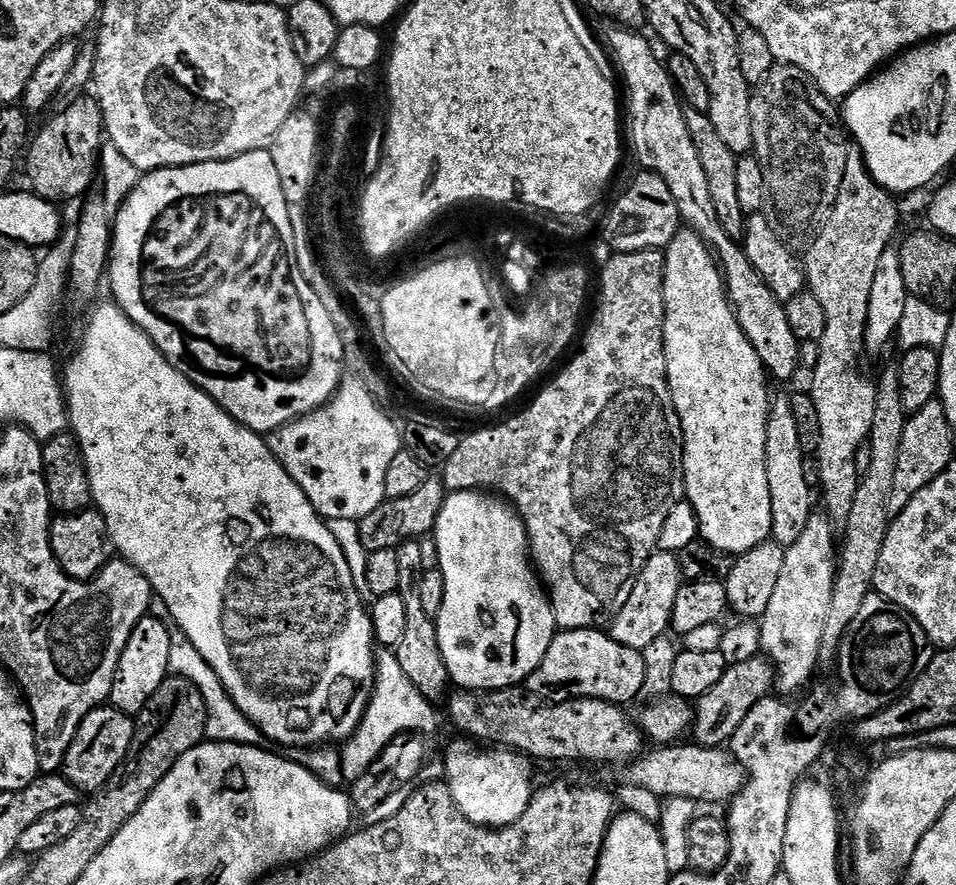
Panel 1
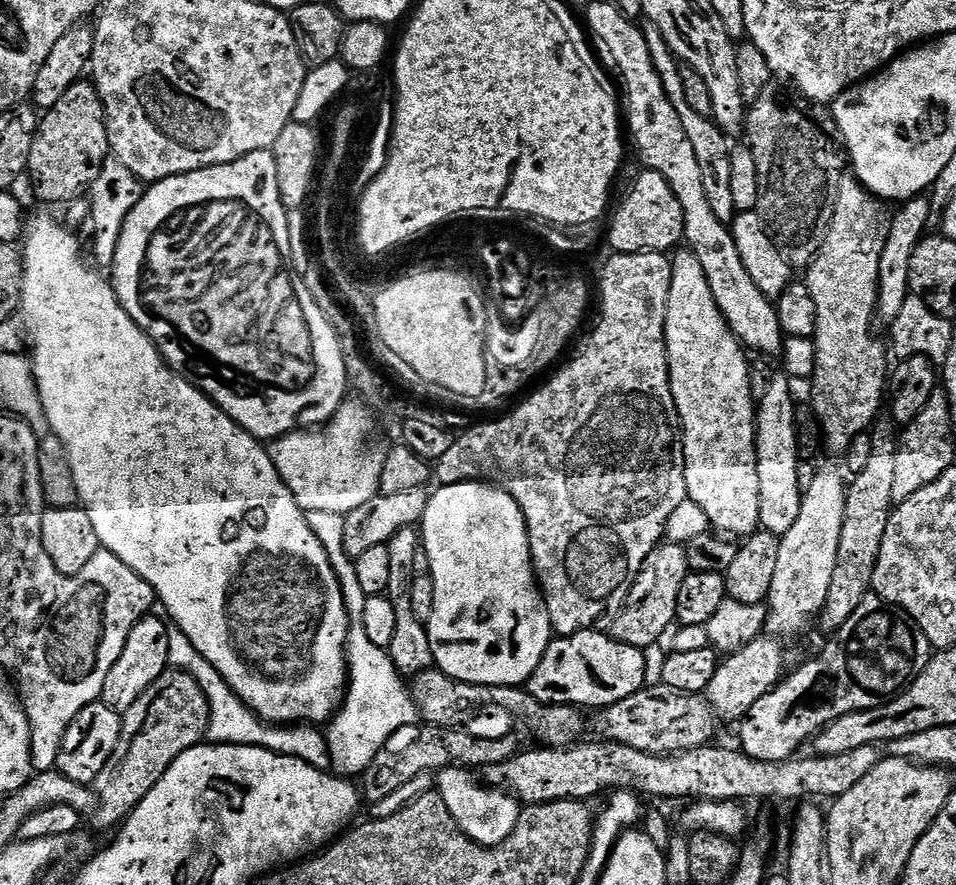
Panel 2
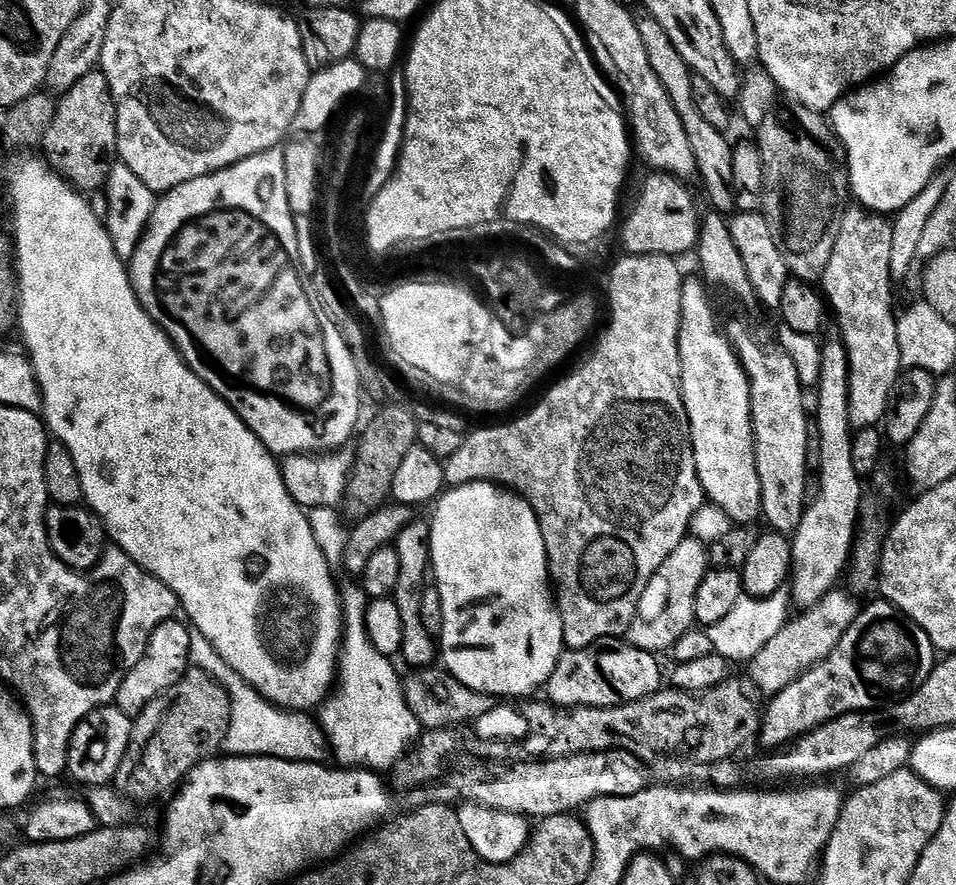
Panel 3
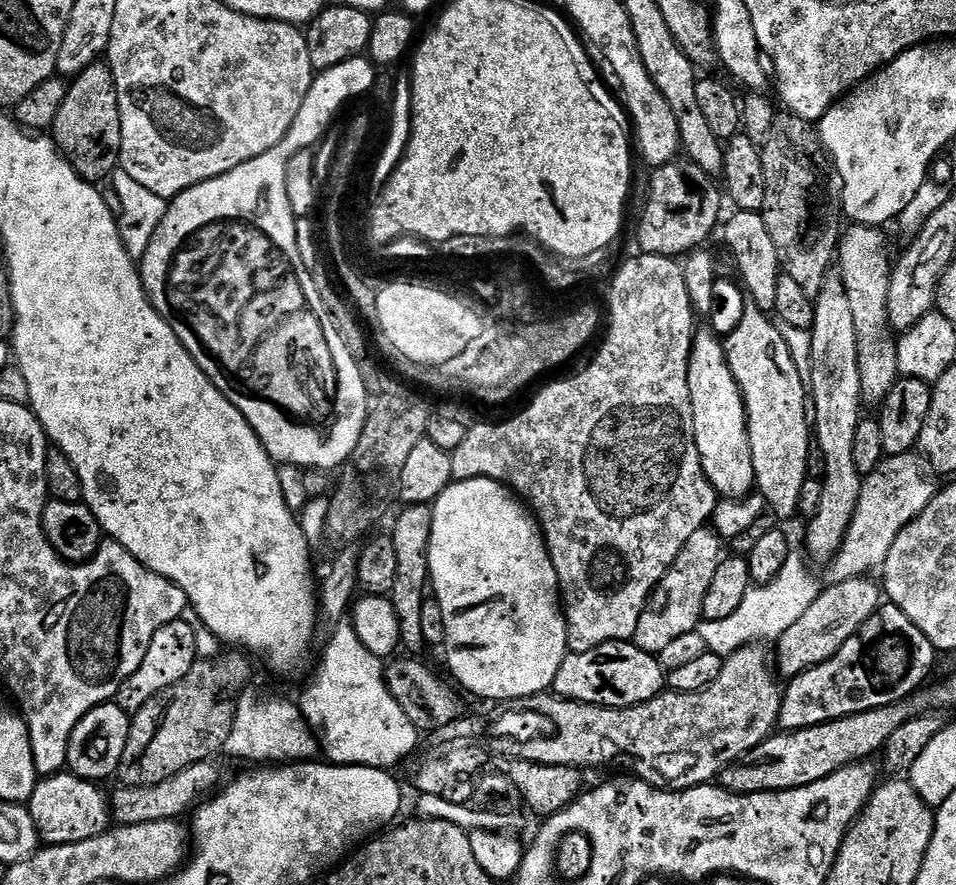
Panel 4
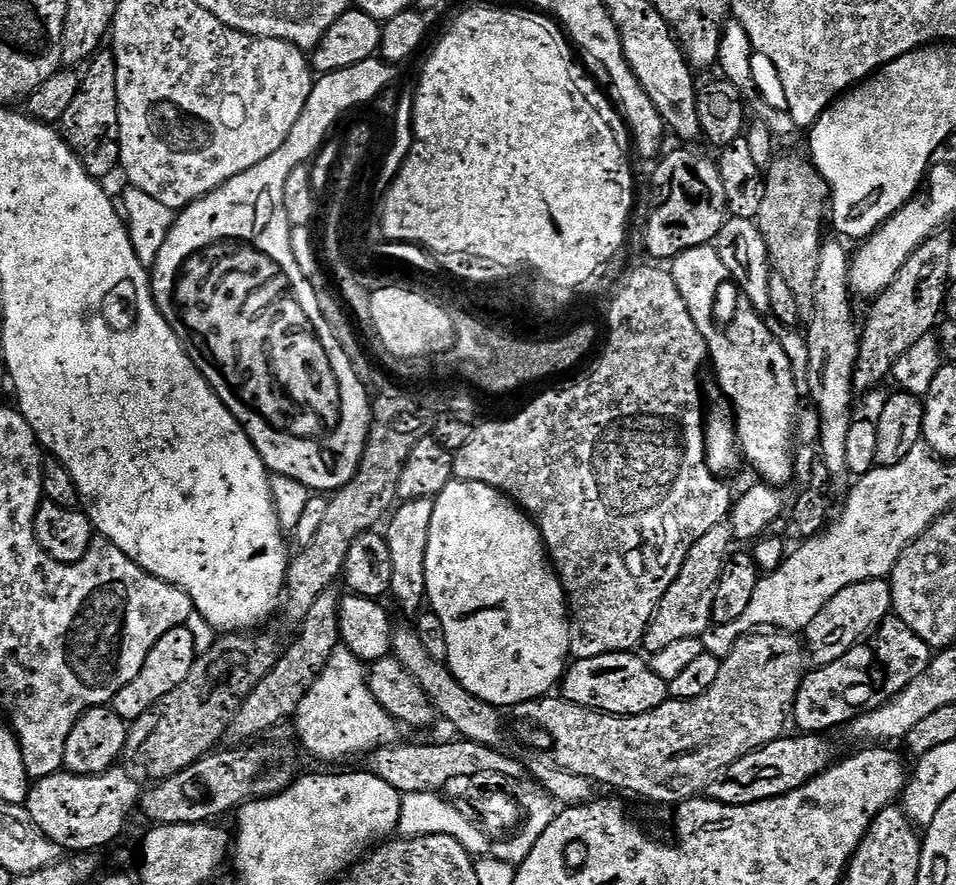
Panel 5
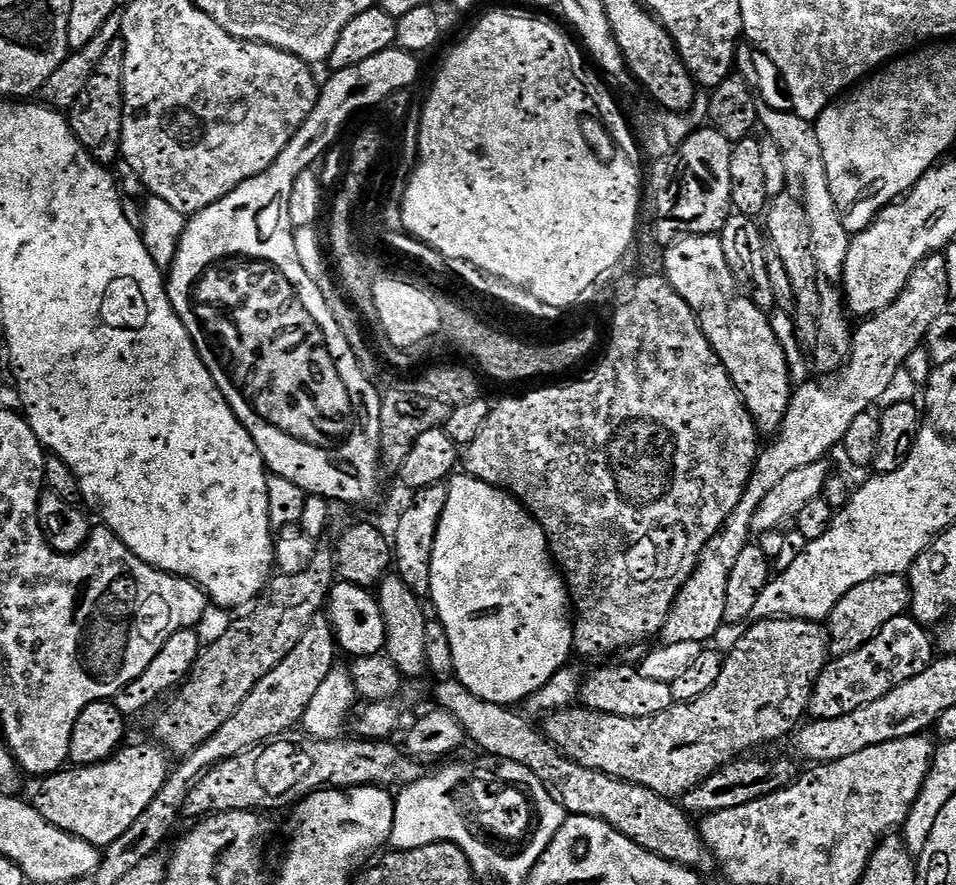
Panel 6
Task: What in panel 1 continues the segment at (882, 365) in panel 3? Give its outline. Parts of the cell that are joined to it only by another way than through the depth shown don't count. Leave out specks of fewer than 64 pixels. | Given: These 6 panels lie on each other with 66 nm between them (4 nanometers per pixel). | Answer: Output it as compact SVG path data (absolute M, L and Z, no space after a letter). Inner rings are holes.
M849 147L846 158L846 174L842 174L842 186L838 190L836 204L820 229L820 235L812 241L803 253L802 267L807 287L822 302L826 310L826 334L820 339L820 353L817 365L810 369L812 376L812 408L816 411L816 428L820 437L816 440L816 453L820 482L819 491L824 491L824 508L829 520L843 522L854 506L854 494L860 485L860 476L855 470L858 450L867 444L873 425L876 384L864 377L864 368L860 365L860 356L865 355L864 330L866 314L870 304L870 289L874 286L874 274L878 271L878 262L882 254L893 243L892 235L900 224L900 212L896 209L897 197L877 184L876 179L868 173L864 155L860 149Z

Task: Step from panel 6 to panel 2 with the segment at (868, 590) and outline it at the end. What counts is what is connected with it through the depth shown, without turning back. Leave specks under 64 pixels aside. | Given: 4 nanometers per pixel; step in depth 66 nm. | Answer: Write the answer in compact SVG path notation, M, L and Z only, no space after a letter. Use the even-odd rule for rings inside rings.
M757 638L738 652L733 652L721 663L716 676L710 682L706 699L712 705L713 712L721 721L736 720L740 722L748 711L758 702L758 698L768 696L785 679L784 652L780 649L781 641L776 638Z

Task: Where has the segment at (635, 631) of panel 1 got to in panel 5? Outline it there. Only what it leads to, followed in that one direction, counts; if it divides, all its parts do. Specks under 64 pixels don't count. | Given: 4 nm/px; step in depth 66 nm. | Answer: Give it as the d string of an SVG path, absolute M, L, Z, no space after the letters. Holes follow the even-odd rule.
M721 526L714 530L706 530L698 542L688 551L686 562L678 574L678 578L666 592L643 638L642 648L651 654L658 650L666 650L674 642L682 642L682 638L700 638L709 628L713 627L712 611L716 605L716 591L720 586L724 570L728 567L733 555L732 532L728 526Z

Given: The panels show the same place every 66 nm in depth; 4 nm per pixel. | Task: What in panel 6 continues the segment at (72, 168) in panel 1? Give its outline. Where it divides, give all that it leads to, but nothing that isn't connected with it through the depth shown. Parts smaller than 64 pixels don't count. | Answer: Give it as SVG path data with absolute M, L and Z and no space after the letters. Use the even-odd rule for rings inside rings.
M116 39L110 42L106 54L102 54L102 62L98 62L98 70L94 78L82 90L82 98L74 102L70 110L72 132L84 149L105 166L112 166L121 159L122 118L124 117L124 41Z

